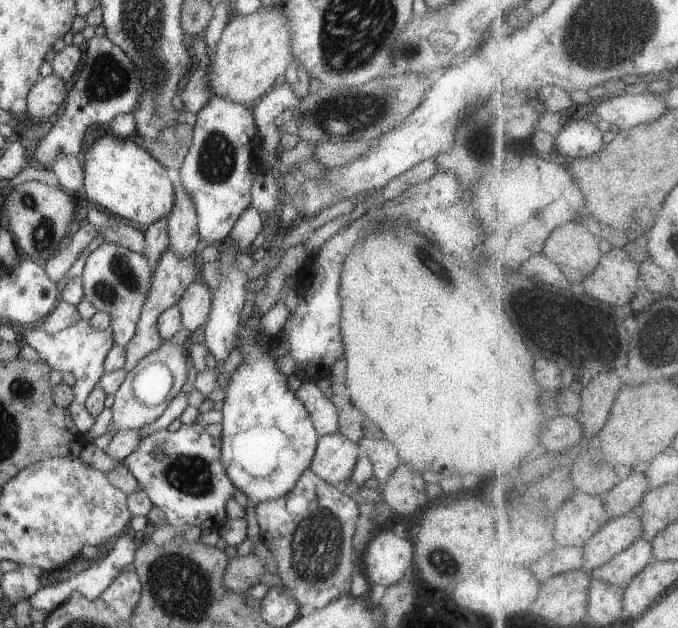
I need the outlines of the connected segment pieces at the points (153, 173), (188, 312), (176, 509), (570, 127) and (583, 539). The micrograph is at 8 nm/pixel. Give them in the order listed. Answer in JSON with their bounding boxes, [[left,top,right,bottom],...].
[[83,130,175,226],[178,280,212,332],[122,424,237,530],[557,118,610,159],[556,492,608,546]]

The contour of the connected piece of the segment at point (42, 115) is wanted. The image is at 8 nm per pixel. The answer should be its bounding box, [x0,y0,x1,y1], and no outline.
[27,74,69,122]

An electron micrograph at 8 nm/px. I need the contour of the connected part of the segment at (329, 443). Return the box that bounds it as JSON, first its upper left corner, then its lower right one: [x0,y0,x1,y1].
[309,432,360,486]

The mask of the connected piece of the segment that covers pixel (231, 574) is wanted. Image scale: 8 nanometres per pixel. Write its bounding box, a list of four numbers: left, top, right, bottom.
[224,553,267,593]

